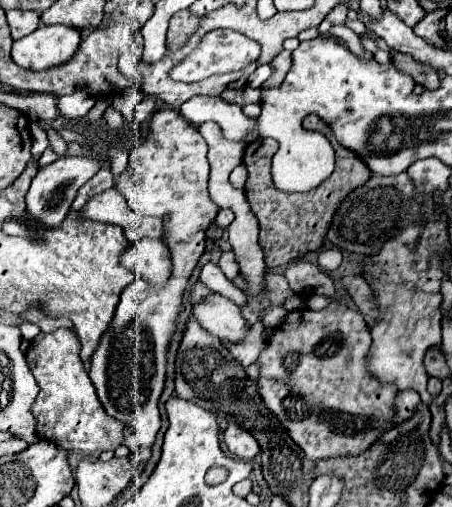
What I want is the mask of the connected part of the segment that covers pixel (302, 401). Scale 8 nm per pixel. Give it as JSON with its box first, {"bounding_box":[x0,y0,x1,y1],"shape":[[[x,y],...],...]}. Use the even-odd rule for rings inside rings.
{"bounding_box":[256,261,398,459],"shape":[[[294,261],[284,269],[284,277],[294,292],[326,295],[332,299],[332,303],[322,311],[290,311],[284,321],[266,337],[266,347],[256,359],[256,363],[260,363],[258,395],[264,401],[266,409],[280,421],[280,425],[288,431],[292,441],[304,451],[308,459],[358,455],[366,451],[382,433],[394,427],[390,423],[390,417],[394,415],[392,405],[398,391],[394,389],[394,385],[380,385],[378,381],[374,381],[374,377],[370,377],[366,365],[368,347],[372,343],[368,325],[358,311],[338,303],[336,287],[330,275],[322,273],[308,261]]]}

